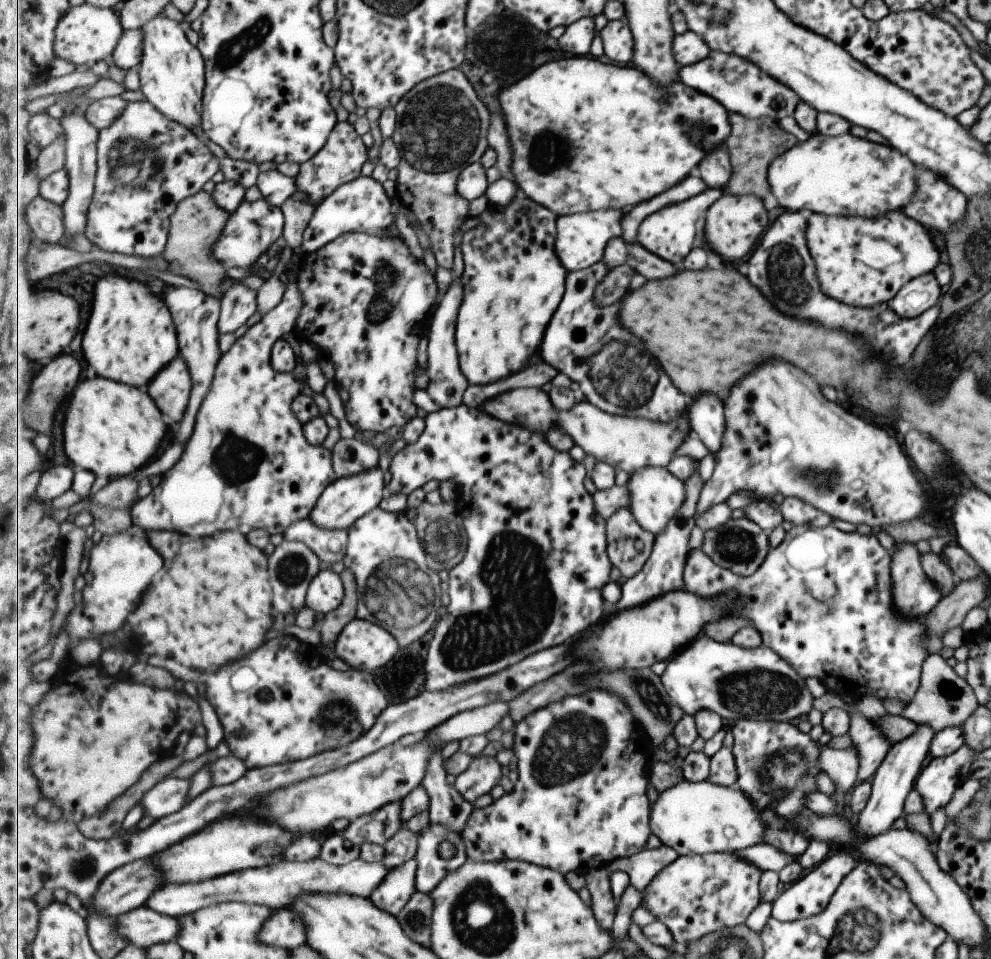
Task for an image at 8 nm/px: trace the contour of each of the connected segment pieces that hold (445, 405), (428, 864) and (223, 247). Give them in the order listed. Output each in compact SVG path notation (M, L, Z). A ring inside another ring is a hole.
M463 276L452 283L447 294L441 300L437 311L432 316L432 325L428 336L428 360L425 372L429 376L429 384L425 390L443 409L452 409L462 405L463 394L465 394L465 390L470 384L461 368L460 354L456 343L456 322L464 297L463 285Z
M430 824L418 837L416 859L418 860L417 890L419 893L431 895L450 872L459 870L469 858L461 833L448 829L446 825ZM445 841L453 843L458 851L452 859L443 859L441 856L440 846Z
M263 198L257 202L245 201L235 212L230 213L227 226L222 230L218 246L214 248L214 255L226 268L252 269L255 262L269 250L271 244L277 242L284 234L284 212L278 206L273 206Z

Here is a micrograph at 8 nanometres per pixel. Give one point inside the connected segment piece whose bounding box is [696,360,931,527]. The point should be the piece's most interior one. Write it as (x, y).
(782, 437)

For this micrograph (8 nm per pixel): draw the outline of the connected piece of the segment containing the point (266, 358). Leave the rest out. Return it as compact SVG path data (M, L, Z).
M290 262L286 265L284 273L288 279L285 285L285 294L283 294L283 302L261 318L261 321L256 323L254 326L250 326L249 330L239 339L236 339L232 347L225 353L221 360L219 361L215 378L213 379L213 384L209 394L205 397L205 402L201 406L197 418L197 426L193 433L193 438L190 438L186 444L185 454L183 458L179 460L179 464L165 474L161 486L157 485L153 489L153 494L146 496L137 502L133 506L133 520L134 524L139 528L143 528L149 532L149 530L177 530L177 532L183 532L183 534L189 534L193 538L203 538L203 536L211 536L219 530L241 530L243 534L249 534L253 529L265 529L271 534L280 534L283 536L286 530L300 520L310 518L310 514L314 511L314 508L318 504L318 500L321 498L323 492L326 488L333 484L337 479L337 473L334 469L334 457L333 452L323 445L312 445L310 441L307 440L304 424L295 416L292 409L292 404L294 400L298 398L301 392L301 384L295 380L295 376L292 373L280 373L277 372L273 365L271 364L272 352L274 351L275 343L281 339L283 334L287 334L289 331L293 331L295 328L299 313L303 308L302 292L300 291L298 285L298 276L292 274L292 267Z

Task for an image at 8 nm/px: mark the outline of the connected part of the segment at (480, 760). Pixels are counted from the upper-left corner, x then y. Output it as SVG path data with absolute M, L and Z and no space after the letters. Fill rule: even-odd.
M477 756L471 766L456 777L455 788L464 796L465 800L474 803L489 794L503 776L503 768L496 757Z

